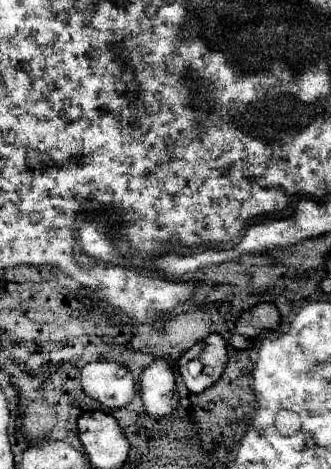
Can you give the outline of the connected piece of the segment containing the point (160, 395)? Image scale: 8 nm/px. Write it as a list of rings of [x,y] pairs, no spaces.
[[[157,360],[151,366],[147,366],[141,374],[139,390],[147,416],[163,418],[175,412],[175,406],[165,402],[165,394],[175,390],[175,378],[169,362]]]

